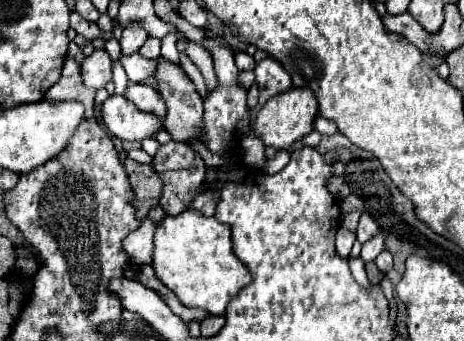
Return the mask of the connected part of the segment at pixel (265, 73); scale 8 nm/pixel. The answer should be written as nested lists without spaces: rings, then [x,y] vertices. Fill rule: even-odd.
[[[264,58],[254,68],[256,84],[260,88],[260,102],[256,108],[262,108],[272,96],[282,94],[292,88],[292,78],[284,66],[274,58]]]

